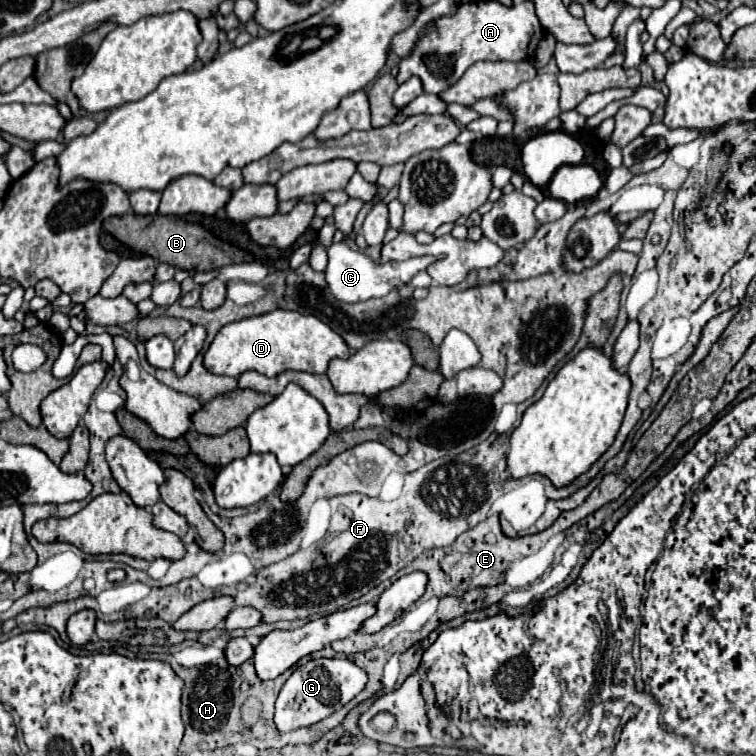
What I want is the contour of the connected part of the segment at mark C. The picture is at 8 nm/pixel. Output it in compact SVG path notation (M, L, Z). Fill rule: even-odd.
M347 242L331 244L327 247L328 264L325 268L325 280L329 286L329 292L333 294L335 300L341 300L345 304L355 304L363 302L369 298L381 298L389 294L393 288L399 288L407 284L417 272L425 270L431 262L435 262L433 256L417 256L409 260L391 260L391 262L379 262L373 260L369 254L363 250L351 248Z

